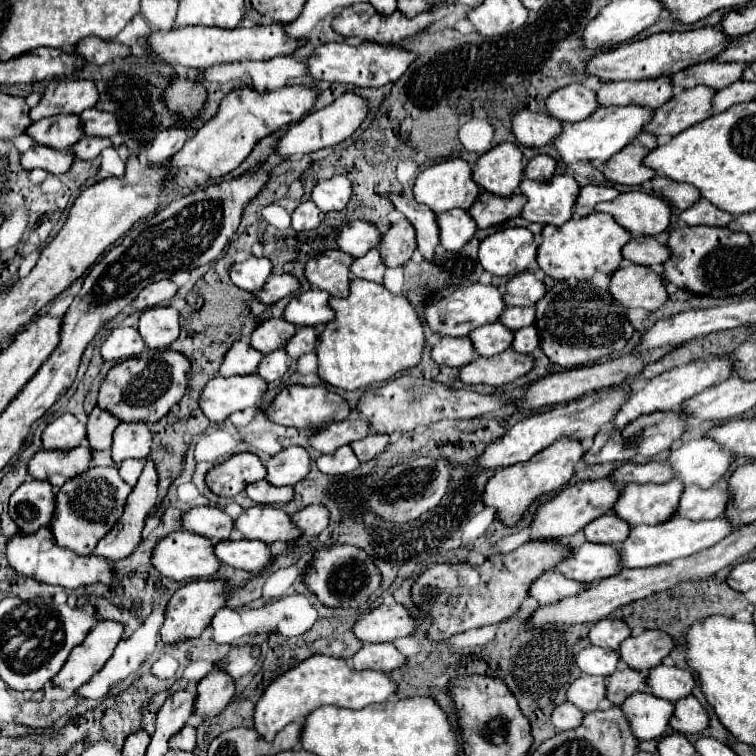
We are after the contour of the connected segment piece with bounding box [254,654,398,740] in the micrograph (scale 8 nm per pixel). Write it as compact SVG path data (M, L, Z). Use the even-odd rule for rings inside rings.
M314 654L304 662L300 662L298 666L284 672L282 676L278 676L264 690L260 702L256 704L254 728L264 740L272 740L276 732L280 732L286 724L290 724L292 720L306 718L310 712L314 712L320 706L330 704L330 706L360 710L374 702L386 702L390 696L396 694L396 690L398 684L384 672L374 672L374 670L356 672L342 658Z

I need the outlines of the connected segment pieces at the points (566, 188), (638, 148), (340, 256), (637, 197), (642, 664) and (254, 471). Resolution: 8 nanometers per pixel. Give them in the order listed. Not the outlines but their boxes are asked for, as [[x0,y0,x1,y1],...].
[[520,174,580,226],[604,134,658,184],[306,250,352,296],[596,192,672,236],[620,630,676,672],[206,452,266,496]]

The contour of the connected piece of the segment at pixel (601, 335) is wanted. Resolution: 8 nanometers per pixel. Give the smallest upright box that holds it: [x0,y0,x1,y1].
[534,280,634,368]

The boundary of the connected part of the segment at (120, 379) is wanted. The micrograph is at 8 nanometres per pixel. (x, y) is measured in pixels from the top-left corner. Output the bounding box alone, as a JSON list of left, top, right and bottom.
[98,350,188,422]

